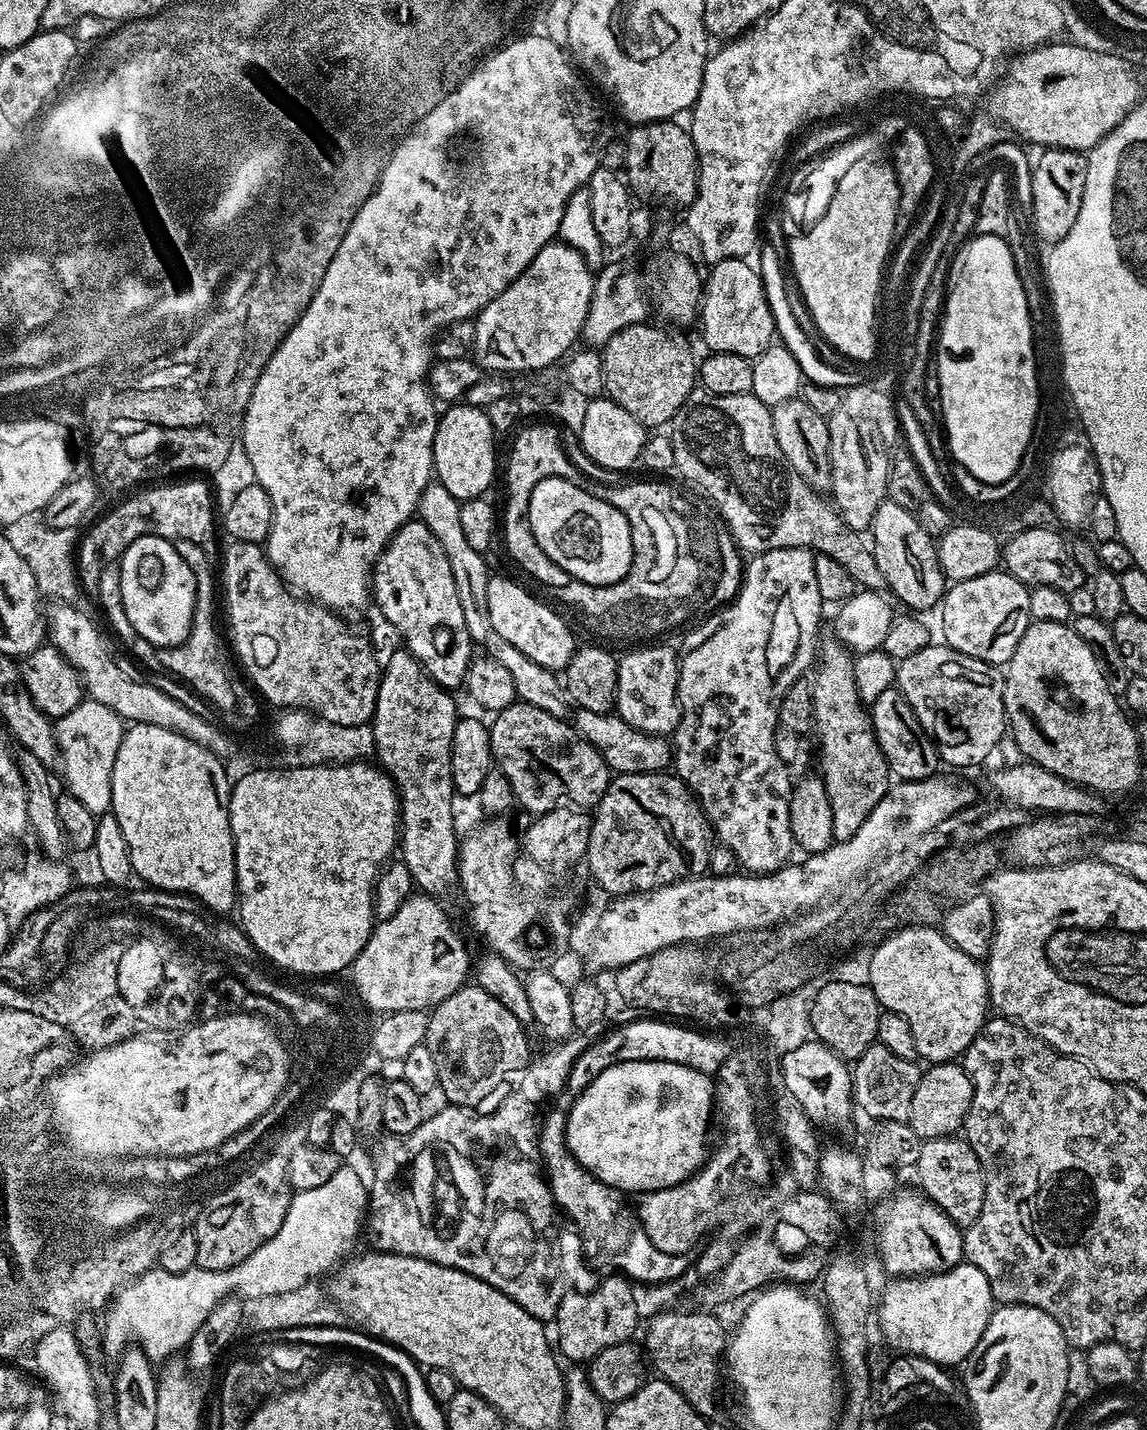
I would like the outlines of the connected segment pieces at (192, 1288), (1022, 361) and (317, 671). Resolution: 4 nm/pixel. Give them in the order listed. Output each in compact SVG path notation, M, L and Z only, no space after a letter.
M342 1166L324 1185L314 1186L314 1190L293 1192L292 1201L286 1210L286 1218L282 1218L282 1226L278 1226L278 1234L274 1234L273 1238L258 1246L257 1250L238 1266L226 1270L206 1270L195 1266L184 1273L170 1273L159 1266L149 1269L127 1287L123 1287L115 1297L111 1305L112 1313L108 1316L108 1325L103 1325L102 1328L103 1355L119 1357L129 1347L130 1342L135 1341L152 1362L164 1359L167 1361L179 1353L176 1352L179 1348L180 1351L187 1349L190 1338L194 1338L198 1326L206 1322L206 1314L210 1314L210 1310L217 1308L223 1300L237 1296L245 1301L267 1301L271 1297L303 1288L323 1272L331 1273L341 1261L353 1255L352 1247L355 1246L360 1232L362 1236L362 1229L366 1224L369 1195L370 1188L365 1177L363 1180L354 1169Z
M977 236L965 240L959 251L952 259L950 271L950 287L946 293L942 319L938 325L938 339L934 345L934 359L937 362L938 386L940 387L939 415L942 417L942 427L948 442L951 459L957 465L965 467L976 479L982 483L998 484L1014 475L1028 444L1033 441L1032 431L1035 428L1036 413L1040 409L1041 397L1038 373L1038 348L1033 344L1033 322L1028 311L1026 294L1023 293L1022 282L1012 256L1012 248L997 236Z
M241 540L229 545L224 552L222 600L228 603L228 624L232 627L231 647L234 652L236 647L240 655L239 663L244 663L243 671L255 691L260 696L264 695L270 703L277 704L280 710L307 710L319 719L342 726L368 724L376 709L382 664L379 659L376 661L367 638L351 632L347 622L339 620L344 618L333 609L315 602L309 603L289 588L272 567L268 553L261 545Z

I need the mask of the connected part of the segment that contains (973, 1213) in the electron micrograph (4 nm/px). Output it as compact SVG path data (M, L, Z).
M959 1135L925 1140L920 1145L914 1173L920 1179L919 1191L938 1205L942 1214L950 1218L961 1230L968 1228L982 1214L982 1202L986 1194L984 1171L967 1139Z

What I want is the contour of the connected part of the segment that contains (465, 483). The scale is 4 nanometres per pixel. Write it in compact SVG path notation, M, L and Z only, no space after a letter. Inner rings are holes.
M465 402L453 403L439 413L434 434L432 466L435 479L461 502L479 500L496 476L497 433L492 431L487 411Z

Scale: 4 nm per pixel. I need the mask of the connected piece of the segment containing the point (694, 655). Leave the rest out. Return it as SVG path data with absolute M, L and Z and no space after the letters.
M779 548L762 552L751 557L742 572L740 591L734 599L711 613L709 620L704 620L693 632L684 636L684 641L678 644L678 659L680 673L678 674L678 702L680 703L680 720L676 723L675 732L671 733L672 759L675 775L687 784L695 796L704 816L714 833L715 839L723 847L729 848L734 854L737 865L748 874L767 874L789 863L791 852L794 852L794 841L790 830L790 798L794 787L794 776L791 776L789 765L778 758L778 750L774 750L774 734L780 723L780 707L782 698L796 680L805 675L804 671L811 669L814 657L818 652L816 635L820 632L820 615L826 609L826 601L818 594L818 578L814 578L814 553L810 548Z

